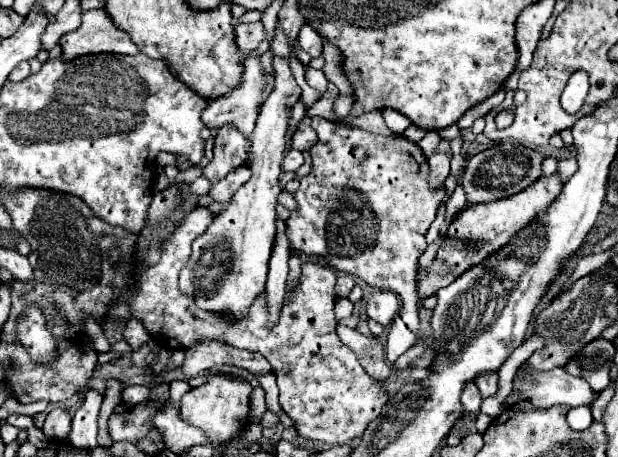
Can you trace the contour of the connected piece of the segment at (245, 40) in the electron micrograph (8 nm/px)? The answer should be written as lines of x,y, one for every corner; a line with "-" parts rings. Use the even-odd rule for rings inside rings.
238,23
236,25
236,45
240,53
250,53
254,51
266,37
264,23

